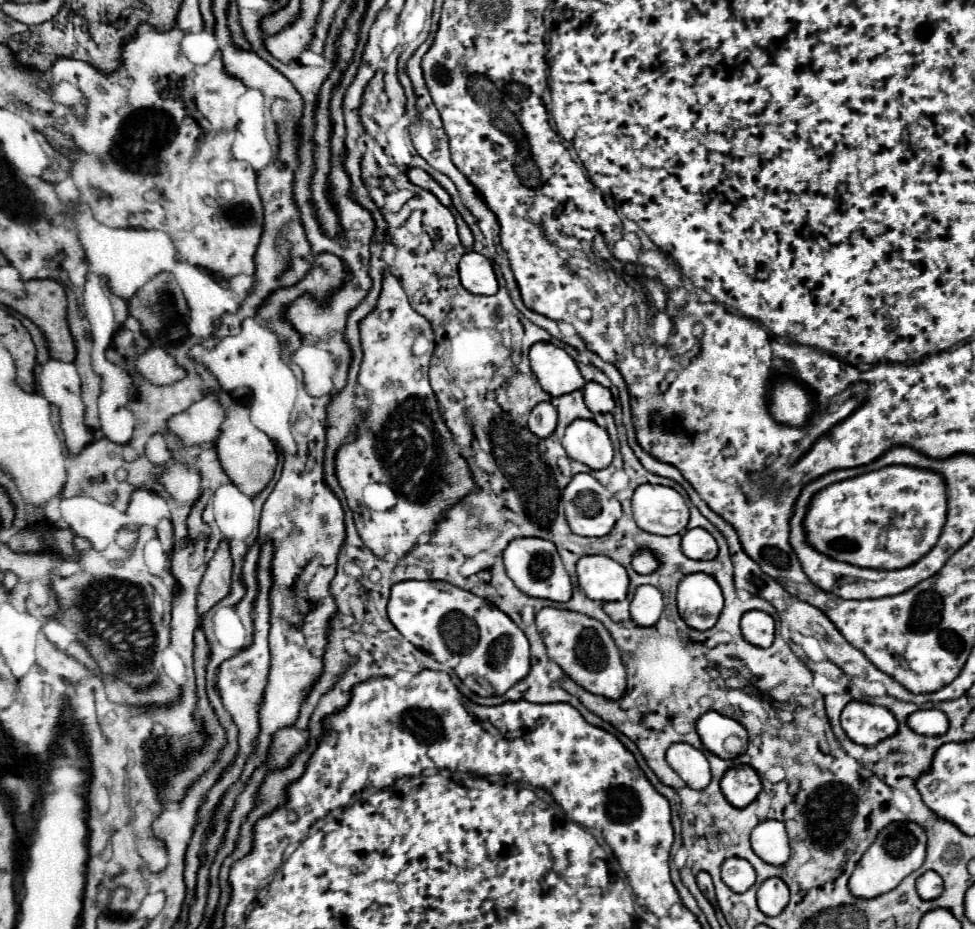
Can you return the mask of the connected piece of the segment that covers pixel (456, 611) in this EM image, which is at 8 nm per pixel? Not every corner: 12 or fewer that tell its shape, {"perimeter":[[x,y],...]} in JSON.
{"perimeter":[[402,581],[388,617],[480,697],[530,671],[522,629],[446,581]]}

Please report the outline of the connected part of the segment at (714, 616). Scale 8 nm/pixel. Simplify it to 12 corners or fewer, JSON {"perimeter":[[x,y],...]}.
{"perimeter":[[706,573],[678,583],[680,617],[712,629],[724,595]]}

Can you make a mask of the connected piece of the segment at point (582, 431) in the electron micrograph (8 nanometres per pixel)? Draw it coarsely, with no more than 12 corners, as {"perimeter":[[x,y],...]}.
{"perimeter":[[576,419],[566,427],[562,447],[590,469],[612,463],[606,429]]}

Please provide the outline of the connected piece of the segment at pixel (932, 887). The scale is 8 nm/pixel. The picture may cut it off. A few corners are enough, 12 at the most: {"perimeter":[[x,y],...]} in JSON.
{"perimeter":[[926,871],[918,879],[918,895],[936,899],[942,893],[942,877]]}

